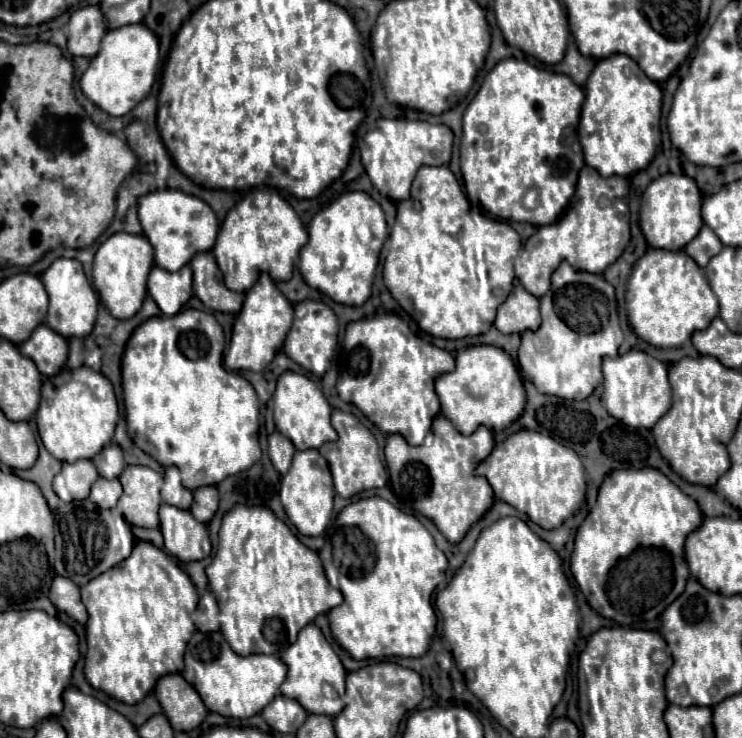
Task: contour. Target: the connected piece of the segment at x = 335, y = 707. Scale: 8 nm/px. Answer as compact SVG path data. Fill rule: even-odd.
M307 624L299 632L297 642L291 646L291 650L285 652L285 656L281 656L281 660L289 668L287 678L281 684L281 694L297 700L309 714L325 714L333 718L343 710L347 670L315 624Z

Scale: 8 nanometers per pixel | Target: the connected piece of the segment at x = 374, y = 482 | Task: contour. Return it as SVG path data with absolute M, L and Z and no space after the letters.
M333 410L331 422L333 422L333 428L337 430L337 434L339 434L339 440L323 444L319 448L319 452L329 462L335 492L341 498L351 498L351 496L355 496L363 490L385 486L387 484L387 472L385 472L385 466L379 458L379 446L377 446L375 436L353 414L341 410Z

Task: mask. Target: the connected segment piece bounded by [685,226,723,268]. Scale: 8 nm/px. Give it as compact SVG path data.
M707 226L701 228L701 232L697 234L697 238L693 238L687 246L685 252L697 262L697 266L705 266L717 252L721 252L723 244L719 242L719 238L715 236L715 232Z

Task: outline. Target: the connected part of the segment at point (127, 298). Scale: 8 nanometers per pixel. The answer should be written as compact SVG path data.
M117 232L107 238L93 262L93 286L99 292L103 306L119 320L135 316L145 300L145 280L153 268L153 246L145 236L133 236L127 232Z

